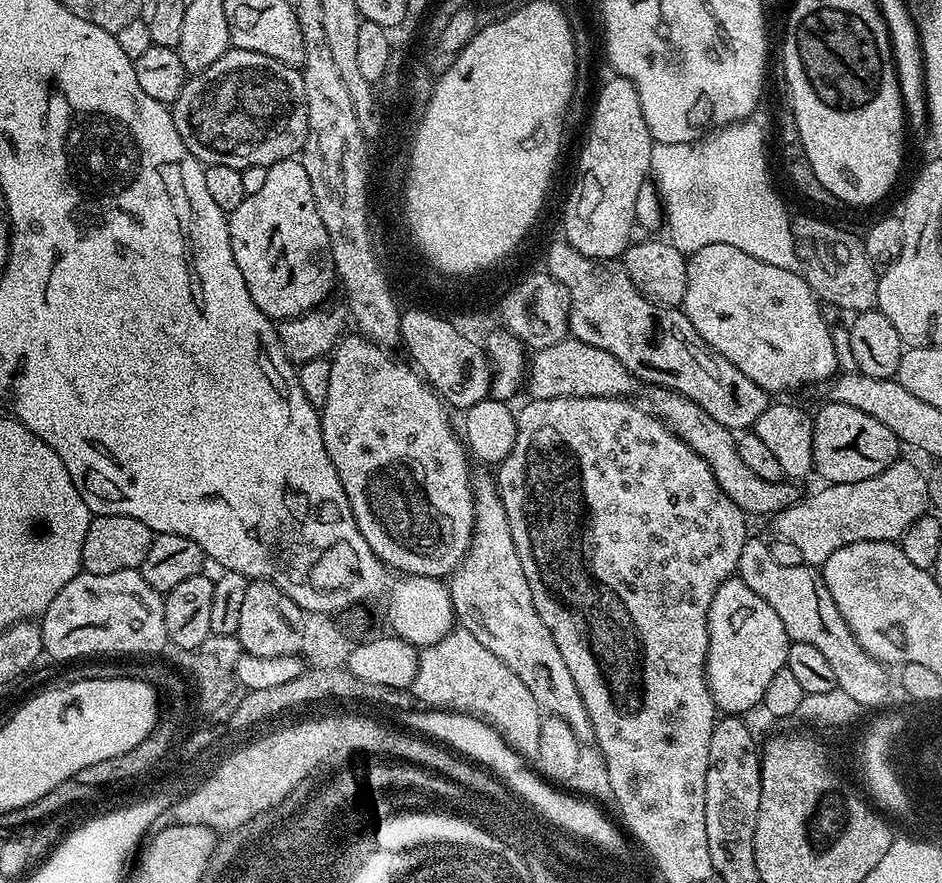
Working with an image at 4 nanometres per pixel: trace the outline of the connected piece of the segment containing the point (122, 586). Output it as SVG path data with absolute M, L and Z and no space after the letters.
M114 570L114 574L81 571L50 602L39 621L44 652L63 662L80 662L105 654L151 657L169 643L164 596L155 592L139 570Z

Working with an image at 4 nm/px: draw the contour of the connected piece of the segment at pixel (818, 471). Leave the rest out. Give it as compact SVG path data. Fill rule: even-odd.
M824 402L812 416L812 433L812 467L815 475L820 475L824 479L821 481L828 484L862 482L866 478L874 478L902 456L902 445L895 434L887 426L882 426L878 418L870 418L870 414L854 410L854 406Z

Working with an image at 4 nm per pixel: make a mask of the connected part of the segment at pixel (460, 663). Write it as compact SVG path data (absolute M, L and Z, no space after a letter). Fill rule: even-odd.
M455 627L438 642L421 649L418 672L412 683L411 692L425 707L462 712L488 723L513 751L525 759L531 760L538 752L542 709L537 700L500 658L495 658L490 650L462 627Z

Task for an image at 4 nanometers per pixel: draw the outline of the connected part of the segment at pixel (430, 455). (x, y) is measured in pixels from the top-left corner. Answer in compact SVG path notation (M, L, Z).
M359 334L345 335L337 343L330 359L330 390L326 393L326 402L320 412L320 425L322 426L322 442L326 442L326 454L330 454L330 462L334 462L334 470L338 470L338 478L342 482L342 490L346 490L346 498L350 502L350 510L358 522L358 530L362 530L362 538L366 538L366 543L370 545L370 550L374 550L382 563L400 574L409 576L434 576L437 578L451 577L452 571L462 562L462 558L468 552L468 547L472 541L472 531L476 521L476 511L474 510L474 498L472 497L473 469L468 469L469 453L462 443L461 437L452 429L452 424L448 421L450 415L440 396L433 390L427 380L420 375L419 371L411 363L403 359L395 360L393 353L389 349L383 348L380 344L375 344L367 336Z

